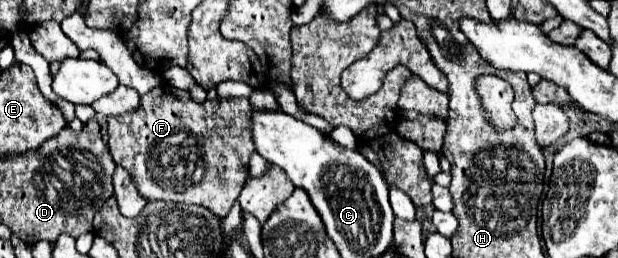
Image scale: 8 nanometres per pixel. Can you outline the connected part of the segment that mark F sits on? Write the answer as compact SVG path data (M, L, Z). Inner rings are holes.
M162 83L142 95L142 105L136 111L108 117L108 147L116 165L122 165L130 173L144 199L202 205L216 215L226 217L246 183L248 159L254 153L254 143L248 131L248 113L248 99L206 99L204 103L196 103L190 99L188 91Z

